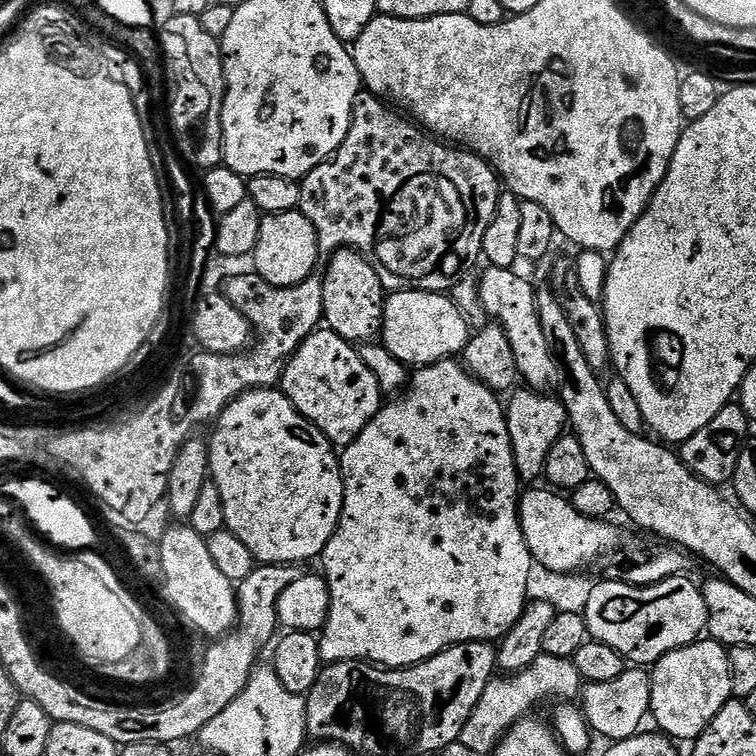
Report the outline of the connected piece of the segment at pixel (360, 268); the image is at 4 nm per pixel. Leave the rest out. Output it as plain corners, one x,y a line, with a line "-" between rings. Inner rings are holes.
340,248
331,253
327,260
328,269
322,272
323,323
327,331
338,334
356,346
375,341
380,334
386,299
386,290
378,278
375,266
355,248

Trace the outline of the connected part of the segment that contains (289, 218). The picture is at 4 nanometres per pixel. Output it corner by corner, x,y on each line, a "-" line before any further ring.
299,210
262,215
262,230
258,232
258,246
254,255
257,262
256,275
270,282
270,286
279,288
289,288
309,280
317,271
316,263
322,260
318,234
310,218

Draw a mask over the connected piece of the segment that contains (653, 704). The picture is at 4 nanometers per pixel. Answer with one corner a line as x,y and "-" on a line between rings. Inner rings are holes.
711,638
695,640
690,646
682,646
670,654
666,654
656,664
651,665
650,675
650,716
656,719
655,727
664,735
672,737
673,741
688,740
694,742
714,722
718,710
733,699
732,683
730,682
729,649

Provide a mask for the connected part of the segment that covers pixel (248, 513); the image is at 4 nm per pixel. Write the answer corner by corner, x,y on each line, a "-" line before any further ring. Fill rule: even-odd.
254,388
242,393
236,400
230,401
225,410
214,421
212,436
208,440
208,453
210,454
211,483
218,486
218,494
222,494
222,507
226,509
225,528
233,532
249,548
250,554
254,554
257,565
262,564
298,564
307,565
307,560
323,557
324,547
330,542
334,530
340,521
342,514
342,502
344,501
344,479
340,473
340,457
337,449
308,421
301,412
291,404
283,391
271,388

